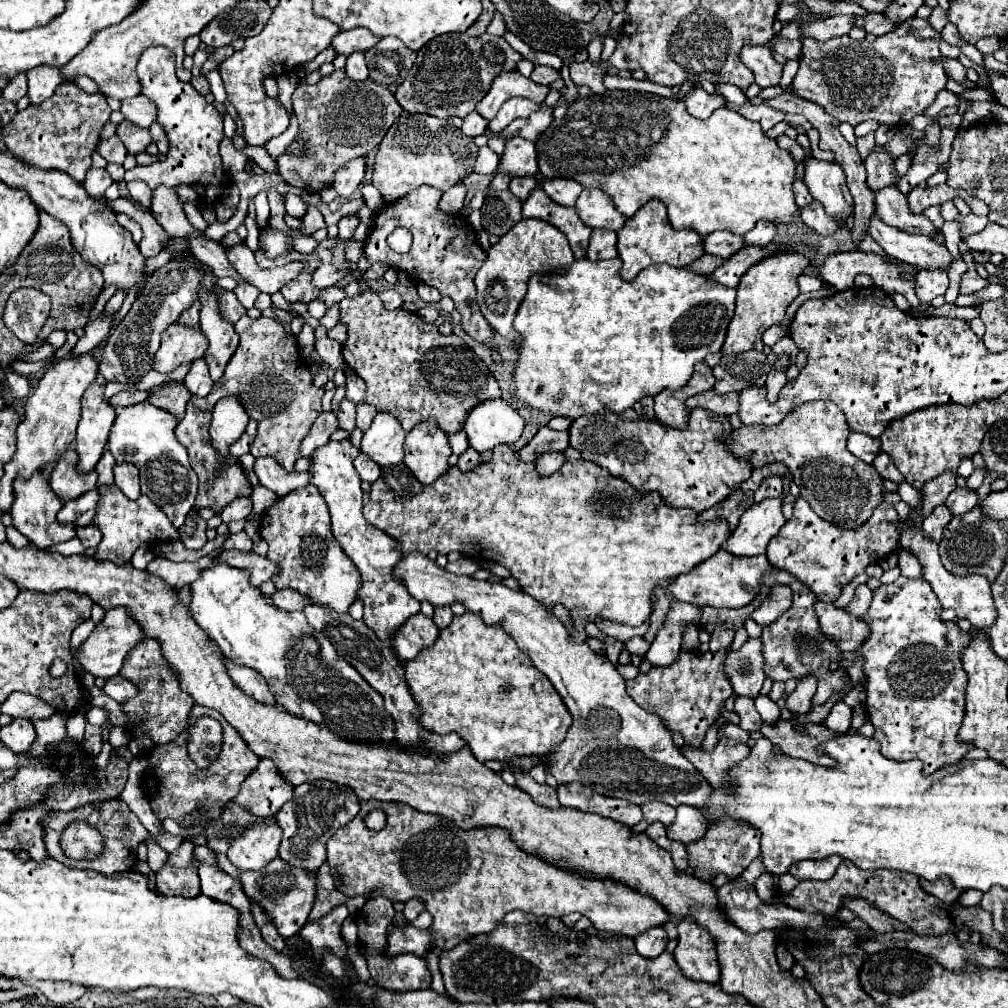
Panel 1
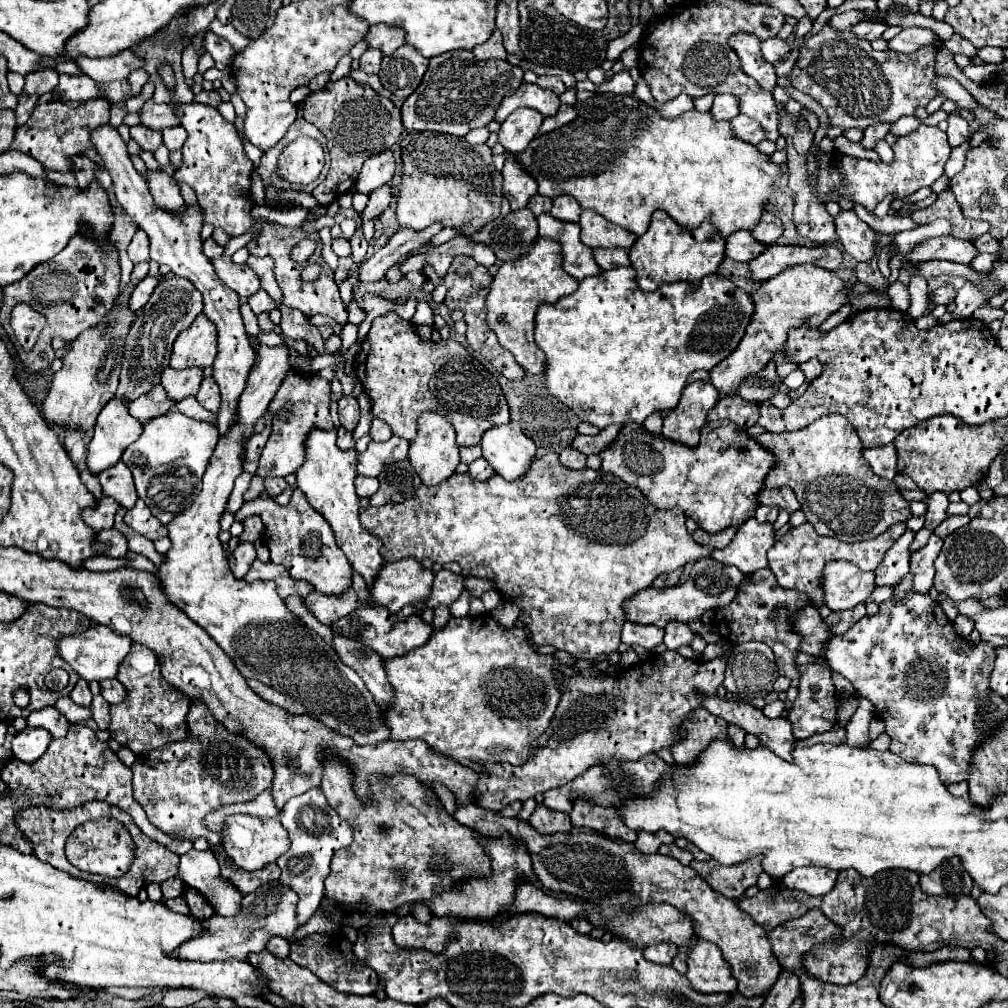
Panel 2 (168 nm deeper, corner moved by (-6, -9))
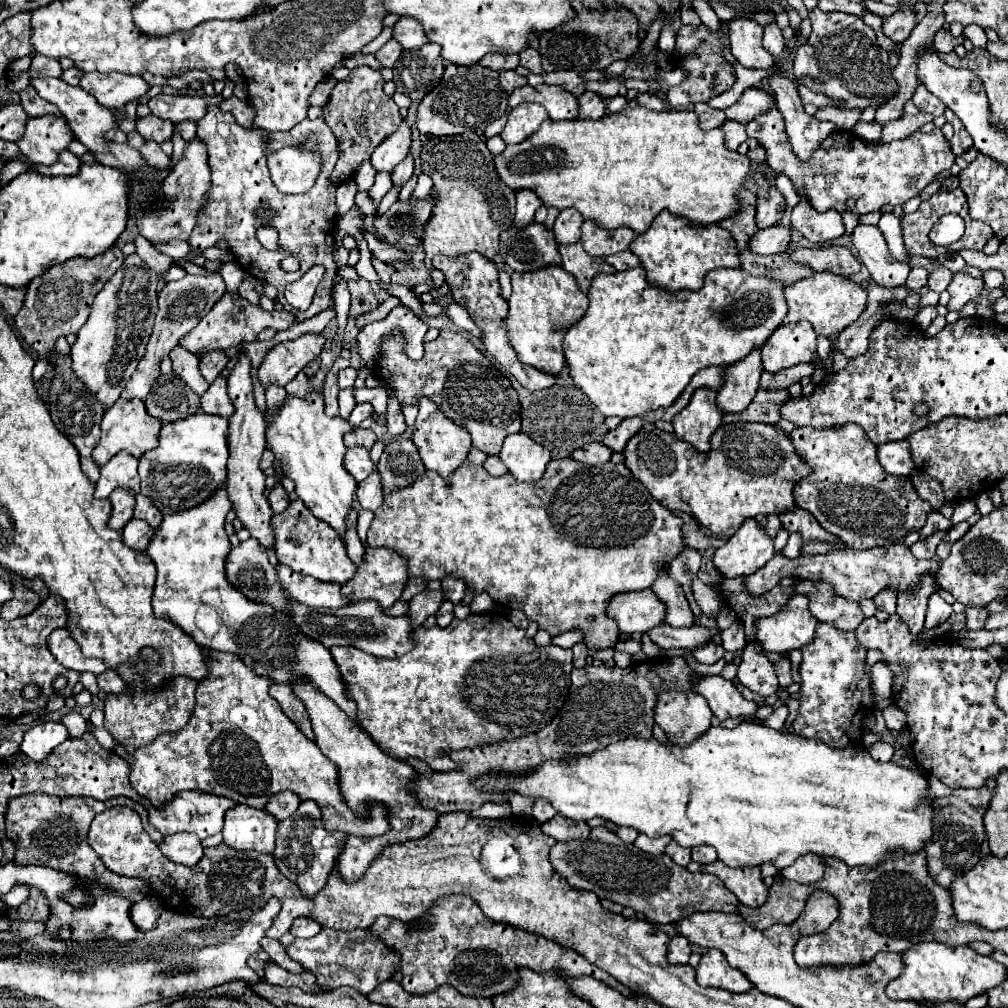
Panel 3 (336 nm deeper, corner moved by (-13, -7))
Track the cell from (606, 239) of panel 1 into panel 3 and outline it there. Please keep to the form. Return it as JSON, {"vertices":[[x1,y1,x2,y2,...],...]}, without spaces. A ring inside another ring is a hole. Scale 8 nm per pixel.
{"vertices":[[630,250,616,252,616,254,608,256,606,262,608,262,610,266,614,266,614,270,618,270,618,272,620,272,620,270,628,270,628,268,636,268,636,266,640,266,640,260,638,260,636,254,632,254]]}

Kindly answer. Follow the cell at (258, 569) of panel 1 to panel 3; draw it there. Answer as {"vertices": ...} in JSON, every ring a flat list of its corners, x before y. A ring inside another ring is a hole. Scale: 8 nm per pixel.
{"vertices":[[282,564,276,568,276,572,284,584,284,592,292,600,302,602,310,608,342,608,350,600,340,594,342,586,336,582,320,582,310,576,298,574]]}

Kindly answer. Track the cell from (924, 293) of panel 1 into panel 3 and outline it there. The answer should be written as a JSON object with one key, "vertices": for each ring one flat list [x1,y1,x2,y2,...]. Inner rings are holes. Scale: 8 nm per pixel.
{"vertices":[[956,272,950,286,948,286,948,292,950,292,950,302,948,302,948,310,954,310,954,312,960,312,968,302,976,300,982,292,982,280,980,278,972,278,964,272]]}

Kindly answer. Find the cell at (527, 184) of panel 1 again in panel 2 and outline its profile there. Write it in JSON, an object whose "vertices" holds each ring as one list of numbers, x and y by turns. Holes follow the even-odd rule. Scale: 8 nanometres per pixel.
{"vertices":[[535,194,533,198,529,198,527,208,529,208,535,216,539,216,539,214,543,214,543,212,549,212,549,210,551,210,551,198,545,198,545,196,541,196,541,194]]}

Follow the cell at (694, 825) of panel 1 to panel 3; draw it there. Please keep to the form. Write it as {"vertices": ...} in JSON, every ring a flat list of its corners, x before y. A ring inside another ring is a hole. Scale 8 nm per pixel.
{"vertices":[[700,846,700,848,692,848,692,860,698,864,712,864,714,860,718,860,718,856,712,846]]}

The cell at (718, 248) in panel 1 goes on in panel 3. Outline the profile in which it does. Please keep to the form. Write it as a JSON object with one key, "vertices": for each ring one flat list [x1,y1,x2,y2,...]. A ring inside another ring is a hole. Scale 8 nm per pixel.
{"vertices":[[776,224,756,232,756,238,750,240,750,250,756,254,778,254,788,248,790,240,792,240,792,230]]}

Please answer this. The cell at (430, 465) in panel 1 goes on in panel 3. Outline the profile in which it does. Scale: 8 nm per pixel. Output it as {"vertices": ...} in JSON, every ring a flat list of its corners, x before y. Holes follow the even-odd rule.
{"vertices":[[422,398,418,408,420,408,420,412,418,412,418,418,414,424,412,440,420,452,420,458,426,468,436,470,440,476,450,476,468,456,468,450,472,446,470,434,468,434,468,430,464,430,458,424,454,424,452,420,448,420,430,398]]}

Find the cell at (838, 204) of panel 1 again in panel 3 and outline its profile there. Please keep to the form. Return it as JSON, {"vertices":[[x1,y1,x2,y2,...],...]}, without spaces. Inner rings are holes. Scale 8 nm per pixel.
{"vertices":[[856,226,852,232,852,244,876,284,884,288,906,284,910,266,890,256,886,240,878,226]]}

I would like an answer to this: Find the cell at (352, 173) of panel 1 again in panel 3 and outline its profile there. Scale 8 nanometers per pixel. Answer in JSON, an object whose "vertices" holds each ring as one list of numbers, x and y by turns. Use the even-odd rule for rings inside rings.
{"vertices":[[402,120,402,124,398,126,398,130,388,136,386,140,380,142,380,146,376,148,376,152,372,152,372,166,378,172,392,172,394,166,398,162,402,162,410,150,412,144,412,130,410,124,406,120]]}

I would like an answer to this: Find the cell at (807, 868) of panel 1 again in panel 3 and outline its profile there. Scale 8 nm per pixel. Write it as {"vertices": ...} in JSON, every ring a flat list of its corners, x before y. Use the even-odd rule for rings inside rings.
{"vertices":[[816,854,800,856,792,866,782,870,784,878,800,882,800,884,812,884,812,882,820,880,822,874,824,874,824,862]]}

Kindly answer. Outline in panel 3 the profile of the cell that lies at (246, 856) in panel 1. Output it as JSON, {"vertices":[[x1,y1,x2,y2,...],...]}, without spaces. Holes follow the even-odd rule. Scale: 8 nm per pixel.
{"vertices":[[236,804,224,814,224,844,236,850,272,852,278,822,266,810]]}

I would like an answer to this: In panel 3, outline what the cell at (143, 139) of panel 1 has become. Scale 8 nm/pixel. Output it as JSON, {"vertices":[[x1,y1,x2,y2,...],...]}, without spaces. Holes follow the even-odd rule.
{"vertices":[[148,114,144,118,138,118,138,122,136,122,138,134,144,136,146,140,154,140,158,144,172,136,172,126,174,126,172,122,162,120,158,116,152,116,152,114]]}

